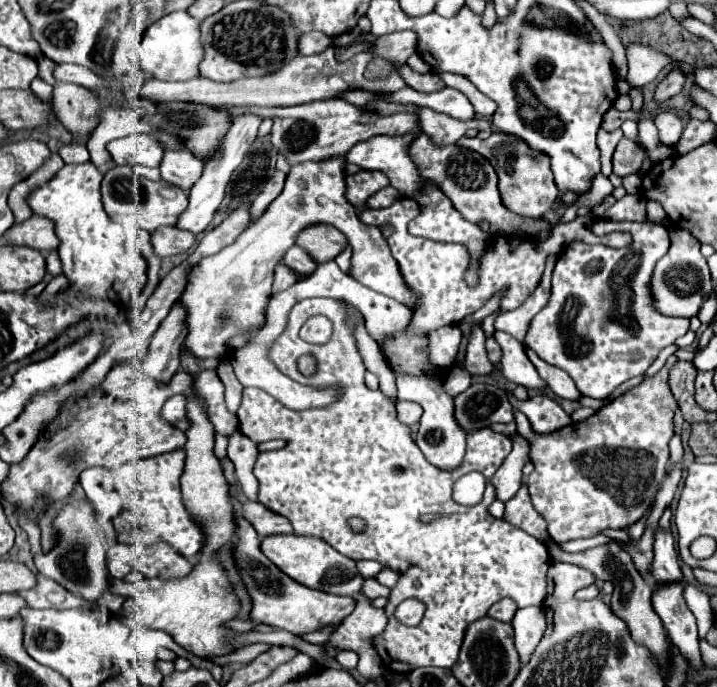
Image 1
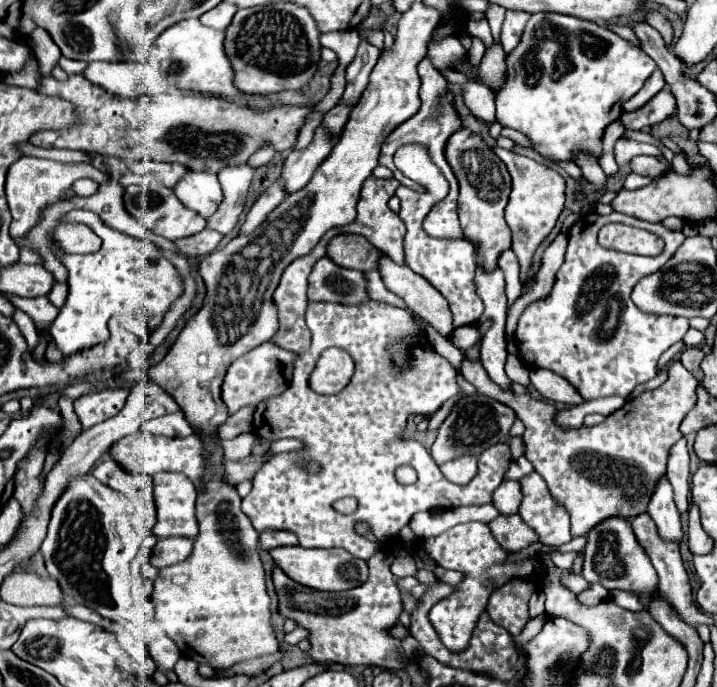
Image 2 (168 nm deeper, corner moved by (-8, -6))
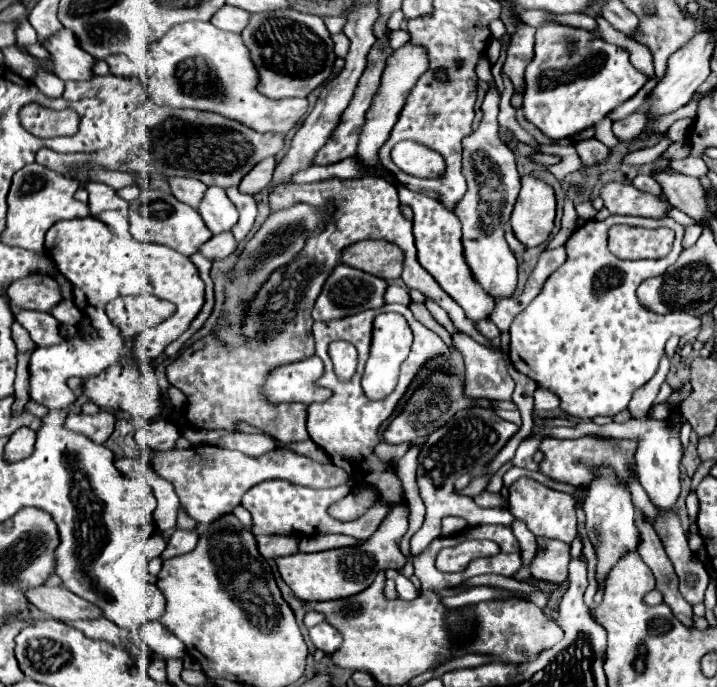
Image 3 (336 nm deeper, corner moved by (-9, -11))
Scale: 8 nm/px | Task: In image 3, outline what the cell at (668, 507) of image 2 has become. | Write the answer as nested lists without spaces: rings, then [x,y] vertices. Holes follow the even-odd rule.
[[[630,418],[624,424],[610,422],[610,424],[602,426],[589,421],[581,422],[575,427],[548,427],[546,430],[540,430],[532,438],[520,442],[520,446],[516,450],[516,456],[496,472],[486,490],[499,493],[502,489],[502,476],[512,466],[520,466],[520,468],[540,472],[540,466],[534,462],[533,456],[536,453],[536,448],[538,448],[538,442],[544,436],[554,436],[558,439],[576,439],[588,434],[600,434],[600,436],[612,436],[612,438],[638,438],[640,444],[638,444],[638,452],[636,452],[636,464],[638,464],[638,480],[640,480],[642,488],[648,492],[648,496],[650,496],[650,500],[656,508],[660,508],[660,510],[664,508],[664,512],[674,508],[674,504],[680,496],[680,458],[682,458],[682,452],[680,452],[680,438],[678,438],[676,432],[672,432],[668,428],[666,420],[632,420]]]

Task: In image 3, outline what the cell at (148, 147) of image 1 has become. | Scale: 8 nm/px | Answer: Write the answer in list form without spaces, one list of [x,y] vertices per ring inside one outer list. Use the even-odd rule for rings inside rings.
[[[172,176],[168,178],[168,186],[170,186],[170,192],[184,204],[196,208],[202,200],[202,194],[204,194],[204,188],[206,184],[202,184],[200,180],[194,180],[194,178],[178,178],[178,176]]]

